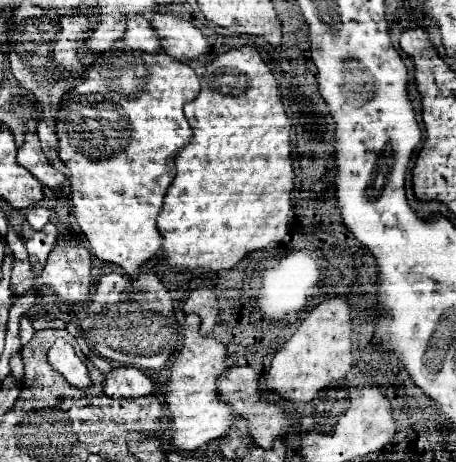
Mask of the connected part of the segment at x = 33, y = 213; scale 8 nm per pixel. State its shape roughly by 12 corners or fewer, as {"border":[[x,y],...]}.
{"border":[[33,207],[27,221],[33,229],[43,229],[49,223],[47,207]]}

